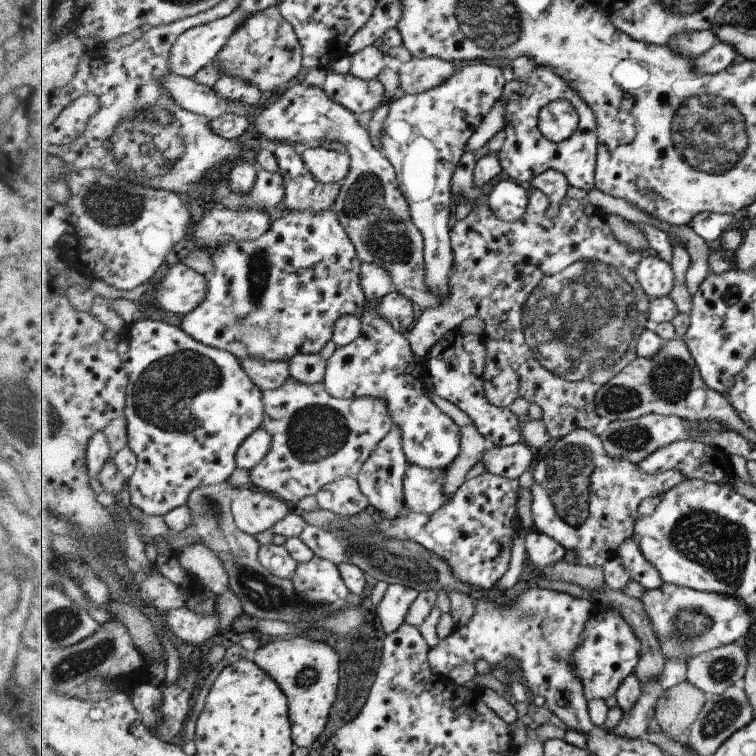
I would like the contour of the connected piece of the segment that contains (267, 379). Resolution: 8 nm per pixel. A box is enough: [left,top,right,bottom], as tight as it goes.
[241,358,291,390]

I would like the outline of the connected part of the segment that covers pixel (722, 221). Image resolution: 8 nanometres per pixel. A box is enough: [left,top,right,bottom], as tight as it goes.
[690,211,742,243]

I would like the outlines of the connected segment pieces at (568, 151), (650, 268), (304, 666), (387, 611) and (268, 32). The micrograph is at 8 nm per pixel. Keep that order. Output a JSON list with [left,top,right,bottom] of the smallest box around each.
[[498,66,601,192],[637,254,675,299],[250,636,341,748],[378,585,419,635],[217,5,304,91]]

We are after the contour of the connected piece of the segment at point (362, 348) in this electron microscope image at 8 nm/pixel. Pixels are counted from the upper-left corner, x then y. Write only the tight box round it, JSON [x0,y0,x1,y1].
[325,300,462,469]

